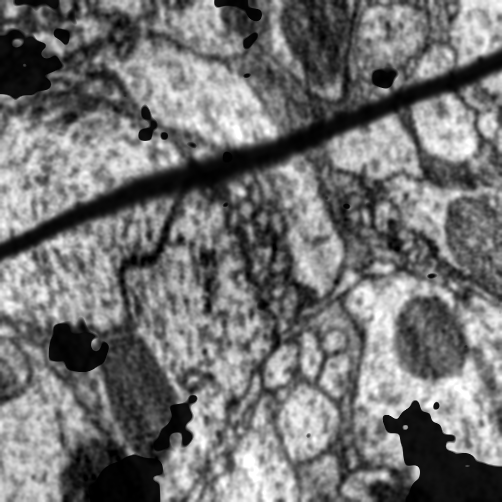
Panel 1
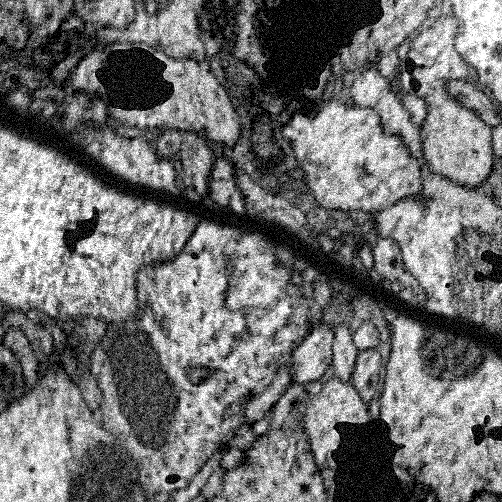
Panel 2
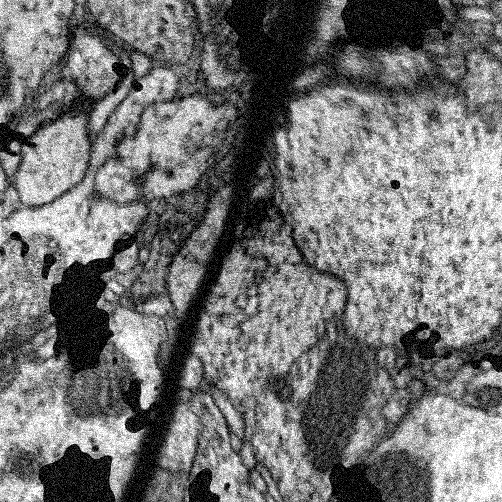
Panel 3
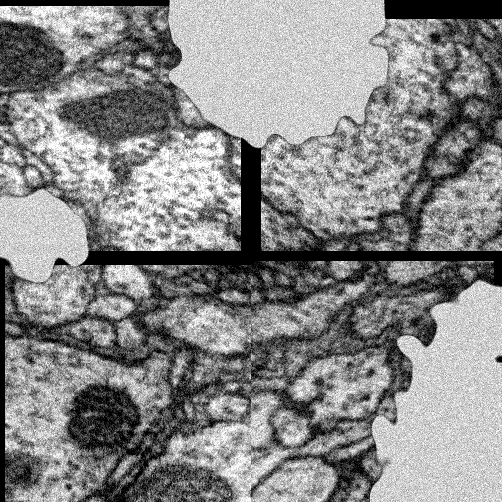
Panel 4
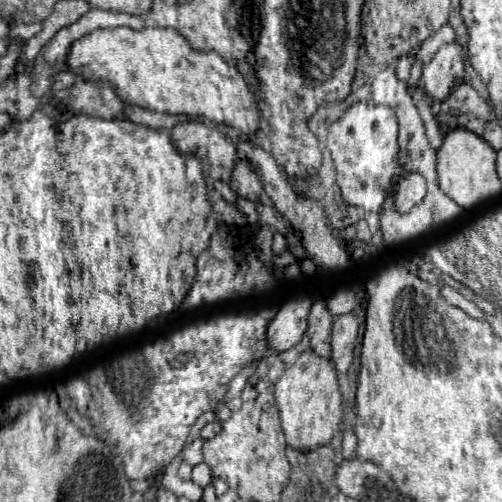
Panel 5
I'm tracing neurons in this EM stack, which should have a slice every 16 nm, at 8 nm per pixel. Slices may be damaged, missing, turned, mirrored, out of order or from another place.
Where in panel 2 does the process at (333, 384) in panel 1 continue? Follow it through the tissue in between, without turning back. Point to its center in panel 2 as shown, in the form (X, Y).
(366, 371)

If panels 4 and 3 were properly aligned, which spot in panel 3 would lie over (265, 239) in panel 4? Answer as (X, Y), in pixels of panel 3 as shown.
(261, 248)

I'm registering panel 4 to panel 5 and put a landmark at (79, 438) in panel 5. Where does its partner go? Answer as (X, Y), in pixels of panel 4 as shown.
(79, 56)

